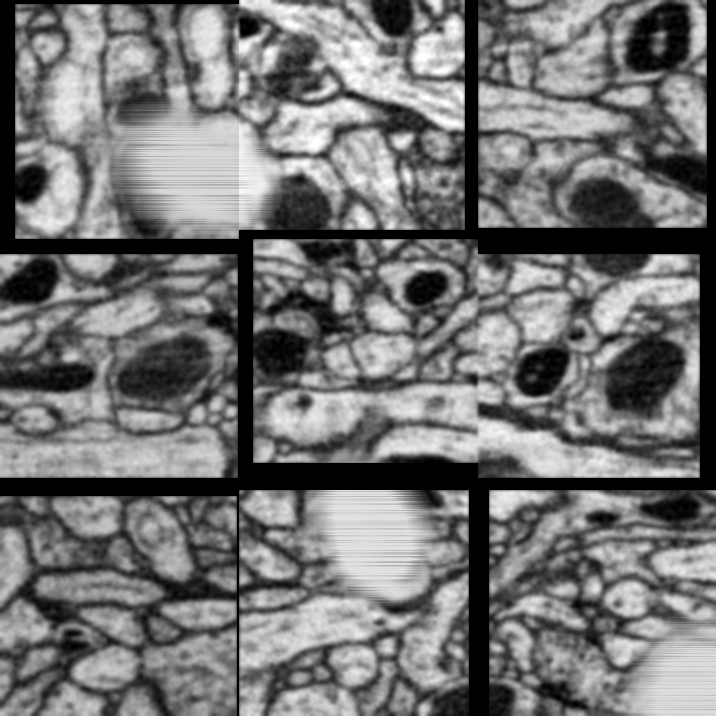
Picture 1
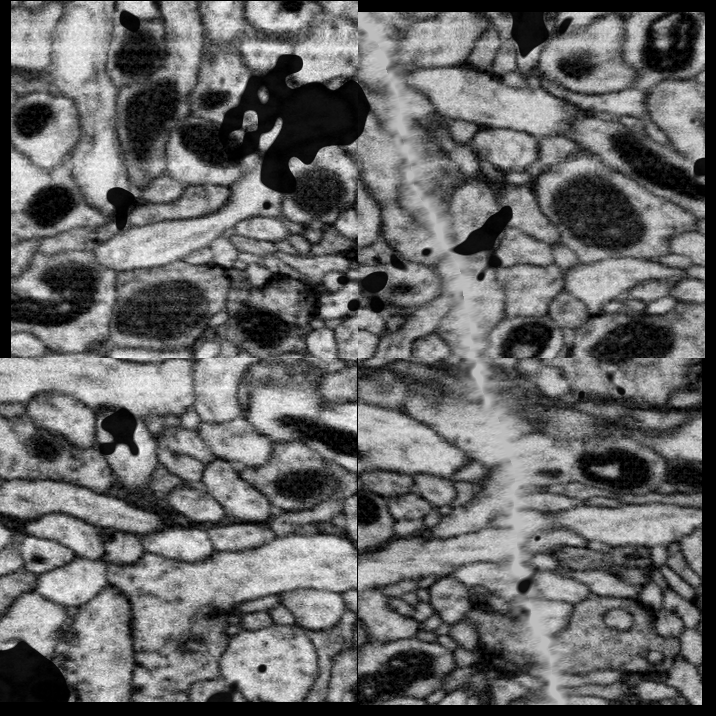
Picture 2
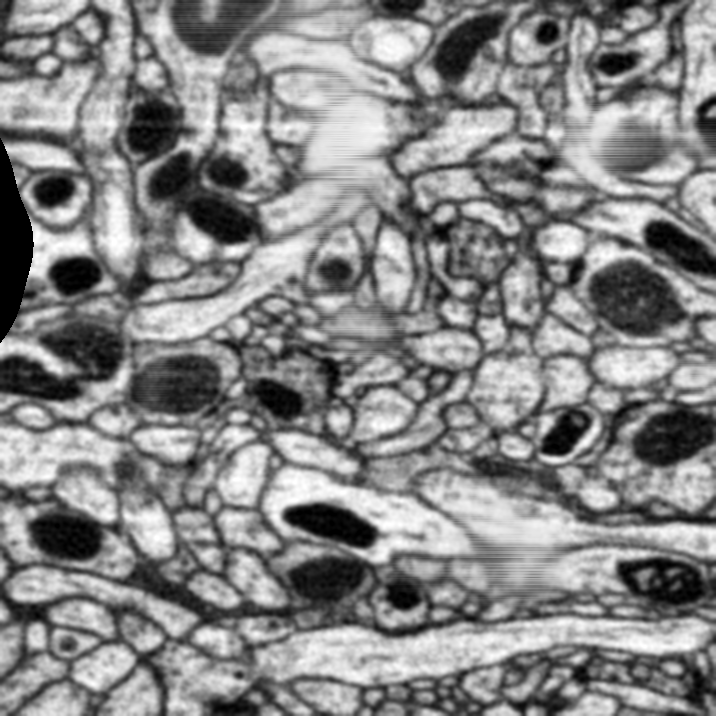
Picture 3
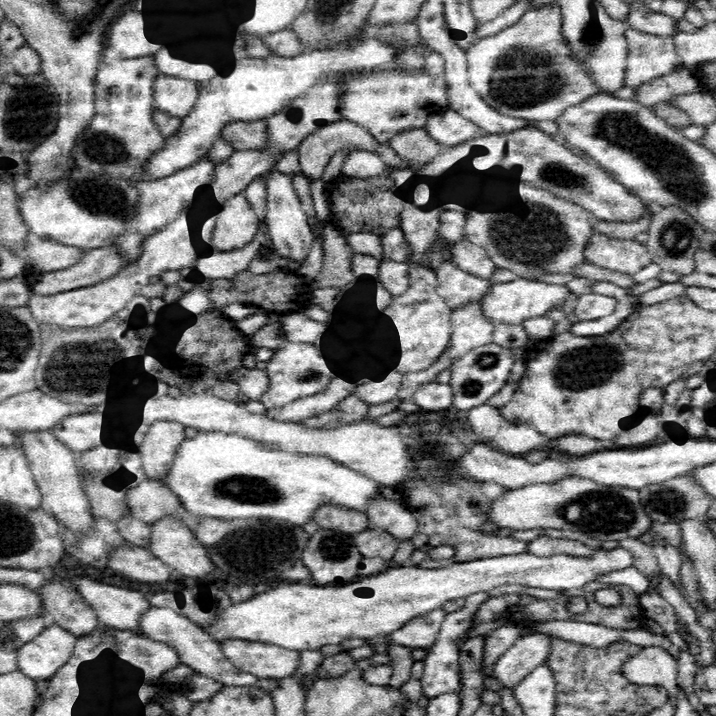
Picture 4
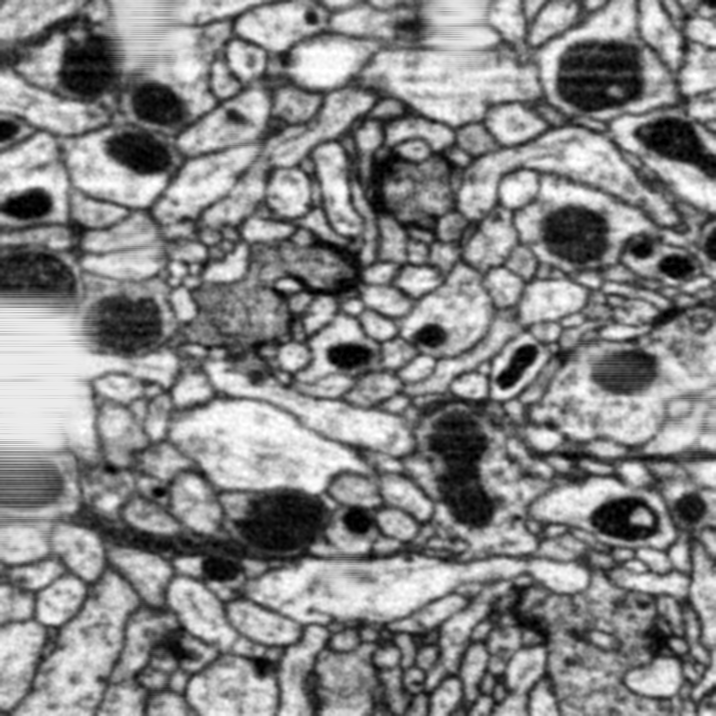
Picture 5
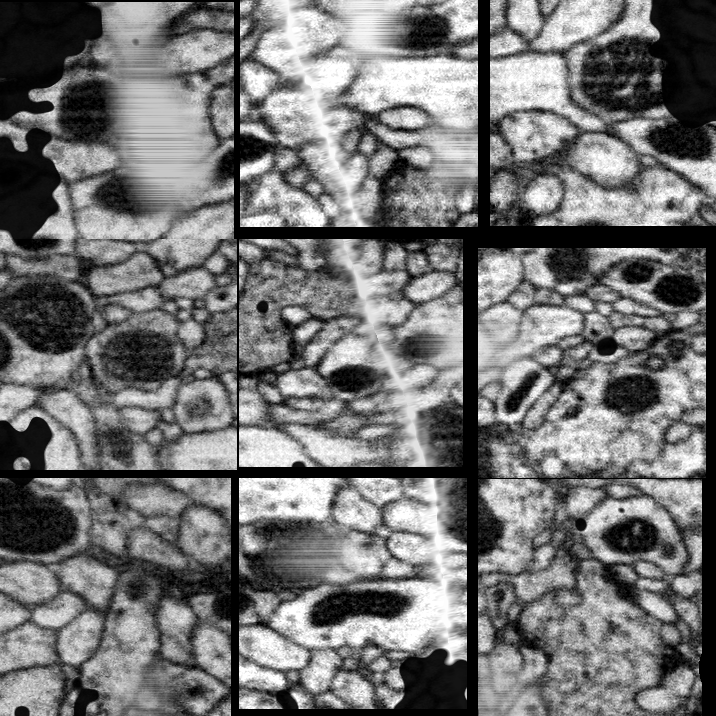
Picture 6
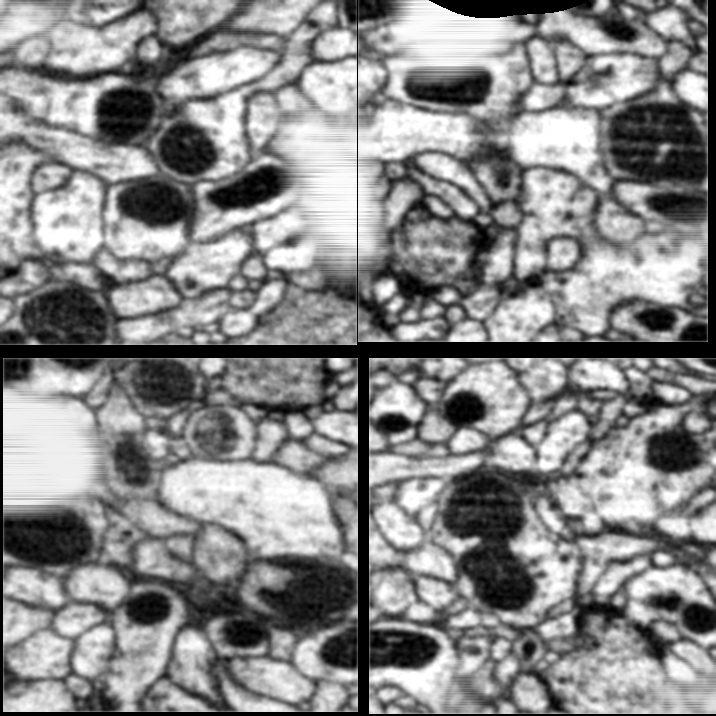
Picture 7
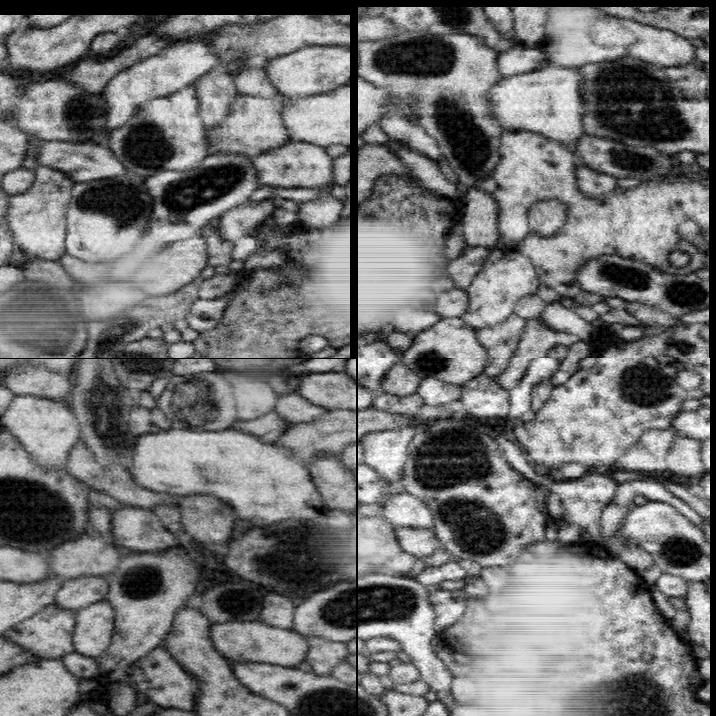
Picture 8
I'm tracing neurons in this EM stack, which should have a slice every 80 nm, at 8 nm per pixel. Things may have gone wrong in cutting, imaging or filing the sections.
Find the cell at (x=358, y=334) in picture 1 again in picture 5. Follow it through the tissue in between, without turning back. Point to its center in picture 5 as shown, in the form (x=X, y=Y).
(x=342, y=348)

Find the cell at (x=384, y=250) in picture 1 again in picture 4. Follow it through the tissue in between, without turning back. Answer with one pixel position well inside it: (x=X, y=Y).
(x=289, y=236)

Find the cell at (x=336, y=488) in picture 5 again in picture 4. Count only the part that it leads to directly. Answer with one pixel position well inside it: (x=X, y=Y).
(x=329, y=516)

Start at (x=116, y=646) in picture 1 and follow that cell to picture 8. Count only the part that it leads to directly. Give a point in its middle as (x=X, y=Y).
(x=92, y=634)

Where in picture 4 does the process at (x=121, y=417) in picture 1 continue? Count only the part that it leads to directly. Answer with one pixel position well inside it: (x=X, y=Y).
(x=82, y=431)

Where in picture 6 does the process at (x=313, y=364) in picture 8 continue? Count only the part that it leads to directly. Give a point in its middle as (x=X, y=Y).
(x=332, y=330)

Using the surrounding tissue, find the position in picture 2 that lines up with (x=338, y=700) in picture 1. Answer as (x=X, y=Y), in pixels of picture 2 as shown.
(x=300, y=645)

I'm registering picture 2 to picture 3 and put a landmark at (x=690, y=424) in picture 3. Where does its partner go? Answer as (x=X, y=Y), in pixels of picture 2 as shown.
(x=650, y=334)

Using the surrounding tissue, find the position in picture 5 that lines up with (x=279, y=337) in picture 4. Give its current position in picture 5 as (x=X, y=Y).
(x=319, y=313)

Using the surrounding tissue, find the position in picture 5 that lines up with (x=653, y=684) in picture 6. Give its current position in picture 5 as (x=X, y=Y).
(x=647, y=667)

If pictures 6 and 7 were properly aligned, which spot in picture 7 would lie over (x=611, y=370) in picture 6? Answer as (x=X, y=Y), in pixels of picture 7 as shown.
(x=650, y=428)

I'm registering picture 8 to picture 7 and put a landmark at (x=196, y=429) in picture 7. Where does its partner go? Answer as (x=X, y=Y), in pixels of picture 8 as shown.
(x=175, y=401)

